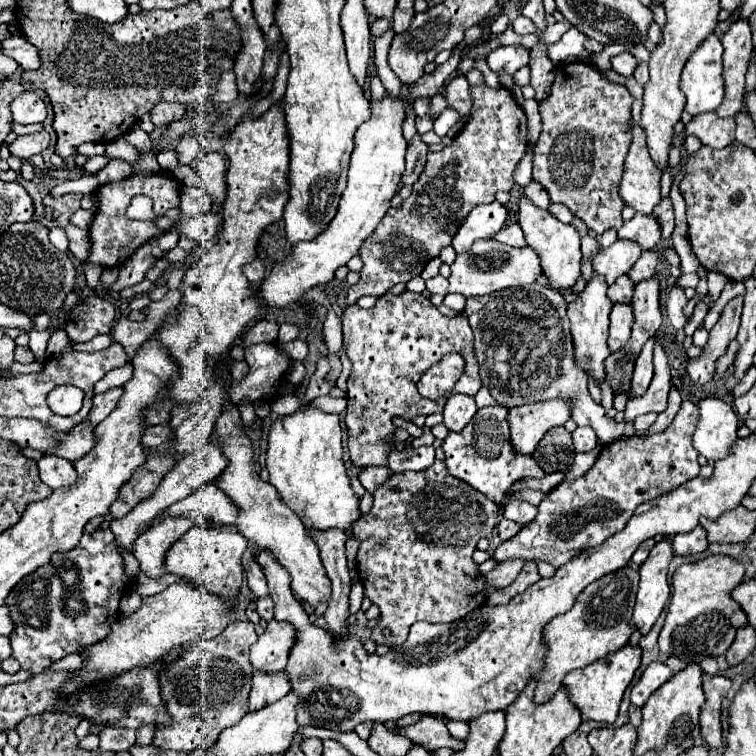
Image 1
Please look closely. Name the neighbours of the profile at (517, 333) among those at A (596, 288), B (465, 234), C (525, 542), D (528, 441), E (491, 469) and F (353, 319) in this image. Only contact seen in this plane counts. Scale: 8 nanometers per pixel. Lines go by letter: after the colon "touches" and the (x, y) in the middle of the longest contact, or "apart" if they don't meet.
A: touches (574, 344)
B: apart
C: touches (612, 441)
D: touches (548, 399)
E: touches (503, 405)
F: touches (473, 348)

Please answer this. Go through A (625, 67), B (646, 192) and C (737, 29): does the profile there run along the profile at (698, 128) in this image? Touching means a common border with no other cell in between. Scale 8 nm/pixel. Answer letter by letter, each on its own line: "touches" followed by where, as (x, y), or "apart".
A: apart
B: apart
C: touches (723, 117)

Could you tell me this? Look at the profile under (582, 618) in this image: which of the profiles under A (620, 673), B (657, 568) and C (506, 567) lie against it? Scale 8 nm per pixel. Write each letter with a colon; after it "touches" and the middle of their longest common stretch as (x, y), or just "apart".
A: touches (592, 662)
B: touches (635, 599)
C: apart

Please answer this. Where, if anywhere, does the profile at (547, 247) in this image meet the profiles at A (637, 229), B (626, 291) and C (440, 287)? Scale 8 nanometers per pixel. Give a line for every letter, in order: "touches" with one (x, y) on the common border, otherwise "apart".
A: apart
B: apart
C: apart

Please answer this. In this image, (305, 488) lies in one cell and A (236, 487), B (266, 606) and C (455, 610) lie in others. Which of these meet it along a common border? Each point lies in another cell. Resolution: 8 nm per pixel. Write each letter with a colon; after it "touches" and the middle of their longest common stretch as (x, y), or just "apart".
A: touches (287, 503)
B: apart
C: touches (355, 521)

